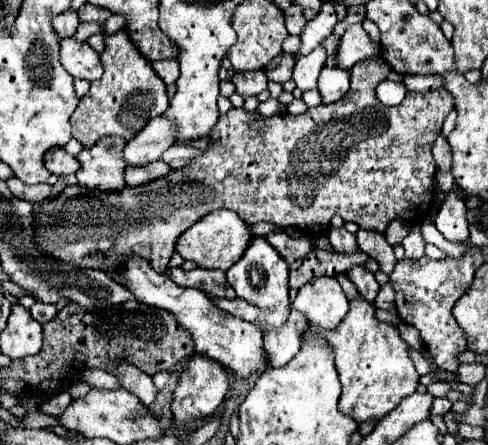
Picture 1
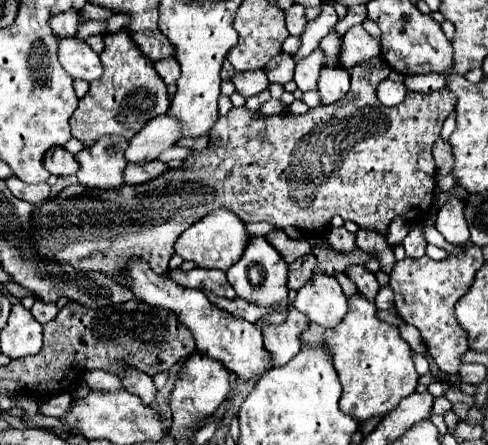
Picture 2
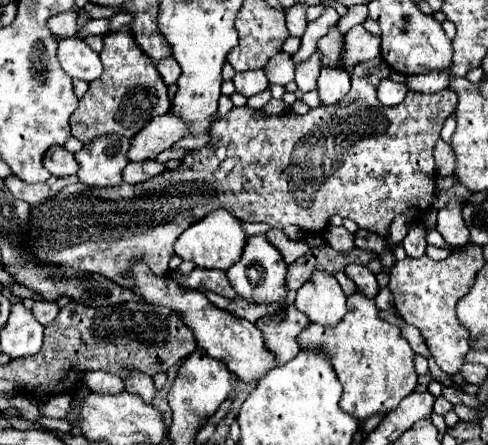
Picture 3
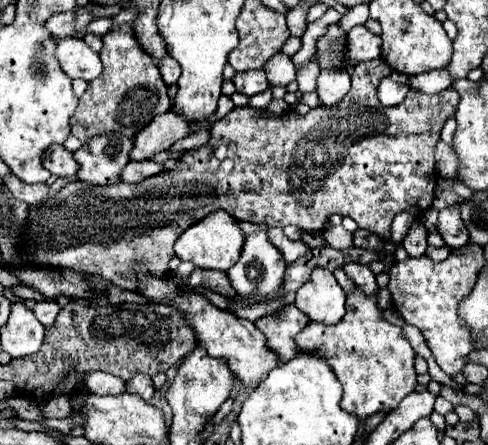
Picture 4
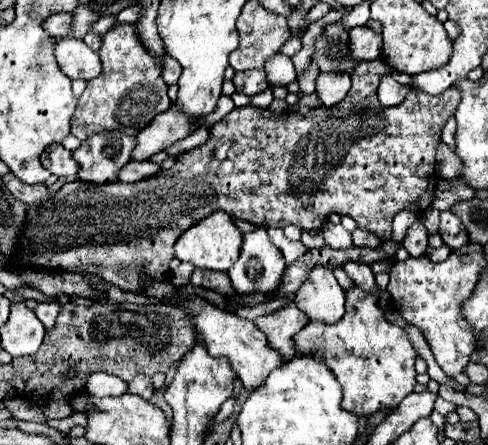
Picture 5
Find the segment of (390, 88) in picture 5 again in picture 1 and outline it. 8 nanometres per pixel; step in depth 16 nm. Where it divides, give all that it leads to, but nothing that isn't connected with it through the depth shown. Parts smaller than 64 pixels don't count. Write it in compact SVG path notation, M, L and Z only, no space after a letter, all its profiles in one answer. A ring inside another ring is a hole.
M382 80L378 84L378 100L384 106L398 106L406 96L406 86L404 82L392 82L392 80Z

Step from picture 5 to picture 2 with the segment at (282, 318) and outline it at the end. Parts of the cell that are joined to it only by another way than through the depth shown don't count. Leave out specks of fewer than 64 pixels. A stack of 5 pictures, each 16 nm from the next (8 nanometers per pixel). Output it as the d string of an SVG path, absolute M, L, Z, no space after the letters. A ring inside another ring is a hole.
M290 308L288 320L280 328L262 328L264 348L272 356L274 368L284 366L296 356L296 352L300 352L300 334L308 328L308 324L310 322L302 312Z

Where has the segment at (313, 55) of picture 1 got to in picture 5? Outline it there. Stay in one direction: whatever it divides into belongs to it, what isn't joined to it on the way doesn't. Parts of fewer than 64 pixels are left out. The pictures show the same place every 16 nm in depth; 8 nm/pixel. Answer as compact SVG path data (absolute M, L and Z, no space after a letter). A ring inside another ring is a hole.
M310 64L308 68L304 68L300 74L298 74L298 84L300 84L300 92L302 94L310 94L314 92L316 88L316 76L320 74L318 66L316 64Z

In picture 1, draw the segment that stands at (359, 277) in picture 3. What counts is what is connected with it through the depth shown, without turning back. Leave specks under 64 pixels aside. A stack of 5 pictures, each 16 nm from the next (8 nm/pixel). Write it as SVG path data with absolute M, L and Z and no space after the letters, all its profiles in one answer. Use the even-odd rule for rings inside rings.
M354 266L352 270L348 270L348 278L356 284L356 288L364 300L368 300L368 302L376 300L380 284L376 282L372 272L368 272L364 266Z

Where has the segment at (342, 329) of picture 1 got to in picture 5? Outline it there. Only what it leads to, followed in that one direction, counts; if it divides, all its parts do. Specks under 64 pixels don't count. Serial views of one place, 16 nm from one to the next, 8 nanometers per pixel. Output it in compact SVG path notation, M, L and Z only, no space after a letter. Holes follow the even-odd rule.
M354 286L346 294L346 314L336 324L312 320L294 336L298 354L316 356L328 364L344 388L342 408L360 418L396 408L416 386L416 350L406 332L384 318L384 310L378 306L378 294L380 290L364 294Z

